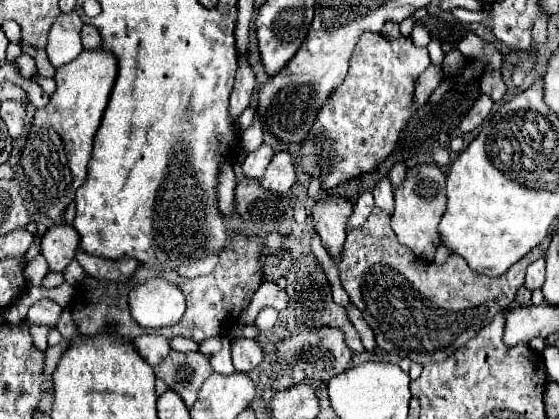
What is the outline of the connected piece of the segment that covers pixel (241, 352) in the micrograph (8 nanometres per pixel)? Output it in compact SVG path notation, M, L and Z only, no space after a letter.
M238 339L232 343L232 359L236 371L248 373L260 365L262 349L256 339Z

